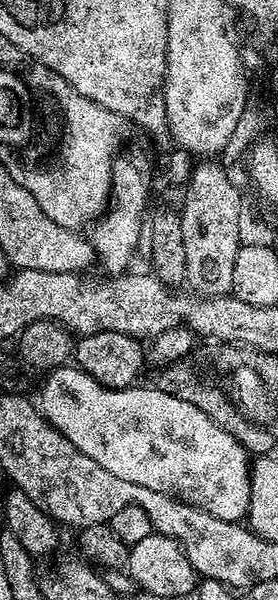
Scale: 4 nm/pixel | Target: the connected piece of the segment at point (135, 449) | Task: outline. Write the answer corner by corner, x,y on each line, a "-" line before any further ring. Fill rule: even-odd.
74,364
54,367
44,378
47,379
43,382
43,406
41,402
43,417
55,429
62,432
82,454
97,460
97,464
101,464
101,468
106,468
108,472
113,472
113,476
119,477
120,480
129,480
129,484
141,484
141,488
153,488
153,492
172,494
185,504
201,508
221,520
238,523
244,521
247,509
249,508
249,500
251,499
251,462
249,461
249,451
247,447
241,445
229,432
225,432
225,428
221,428
213,420
209,420
209,416
205,416
205,412
201,412
201,408
193,408
193,404
189,404
189,400
181,400
169,392
152,388
150,385
147,387
142,386
142,384
136,384
134,386
126,386
120,390
102,386
97,380
93,380
93,376
89,376
82,368

